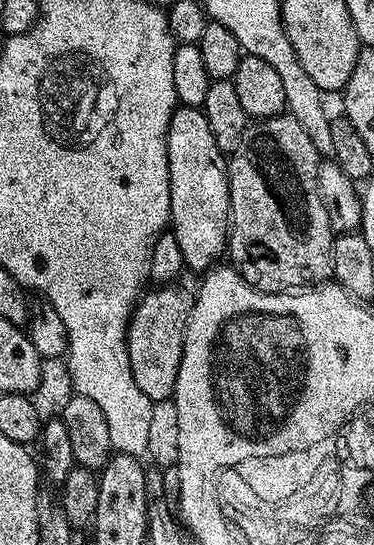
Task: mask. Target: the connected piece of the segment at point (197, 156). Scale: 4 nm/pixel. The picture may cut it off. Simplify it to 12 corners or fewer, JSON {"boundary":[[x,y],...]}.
{"boundary":[[198,107],[167,130],[171,222],[184,268],[220,262],[228,156]]}

